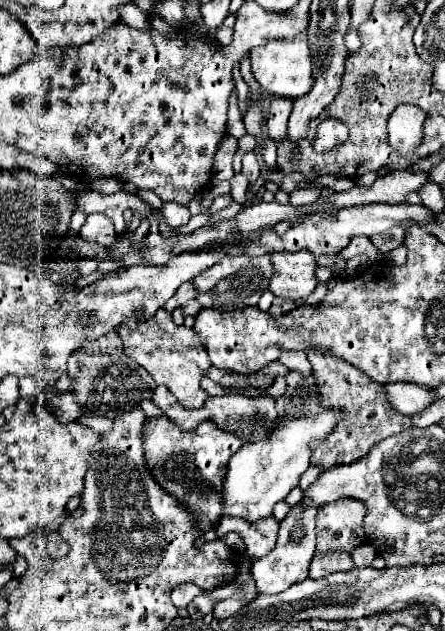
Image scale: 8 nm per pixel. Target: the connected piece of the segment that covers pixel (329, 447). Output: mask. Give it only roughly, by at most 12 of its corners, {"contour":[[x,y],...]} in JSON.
{"contour":[[307,351],[319,405],[343,413],[311,465],[355,463],[411,427],[383,385]]}

